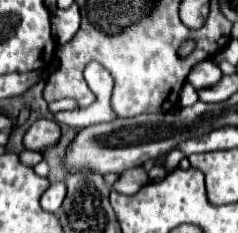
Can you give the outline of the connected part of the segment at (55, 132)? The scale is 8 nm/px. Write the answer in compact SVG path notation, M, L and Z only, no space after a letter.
M36 120L28 132L24 134L24 148L26 150L34 150L34 152L46 152L48 148L56 146L58 140L62 136L60 124L56 120Z

